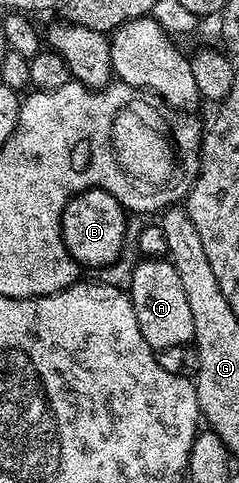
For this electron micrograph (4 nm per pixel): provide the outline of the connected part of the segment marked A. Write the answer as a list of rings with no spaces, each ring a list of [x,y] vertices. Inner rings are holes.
[[[147,258],[139,263],[130,274],[128,293],[144,340],[148,340],[156,352],[173,346],[190,346],[194,340],[192,308],[188,308],[188,296],[184,296],[184,287],[180,284],[180,276],[176,276],[176,268],[162,258]]]

